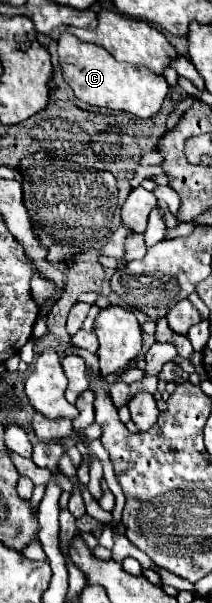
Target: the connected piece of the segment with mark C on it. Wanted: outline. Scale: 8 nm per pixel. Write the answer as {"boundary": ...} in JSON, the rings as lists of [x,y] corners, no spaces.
{"boundary":[[[63,31],[57,39],[59,43],[59,63],[63,67],[63,75],[67,83],[71,85],[73,93],[95,107],[107,107],[107,109],[119,109],[129,111],[141,119],[149,119],[157,115],[157,111],[163,105],[163,99],[169,93],[169,83],[163,75],[157,75],[149,69],[139,69],[129,63],[117,63],[115,57],[93,43],[83,43],[77,37]]]}

